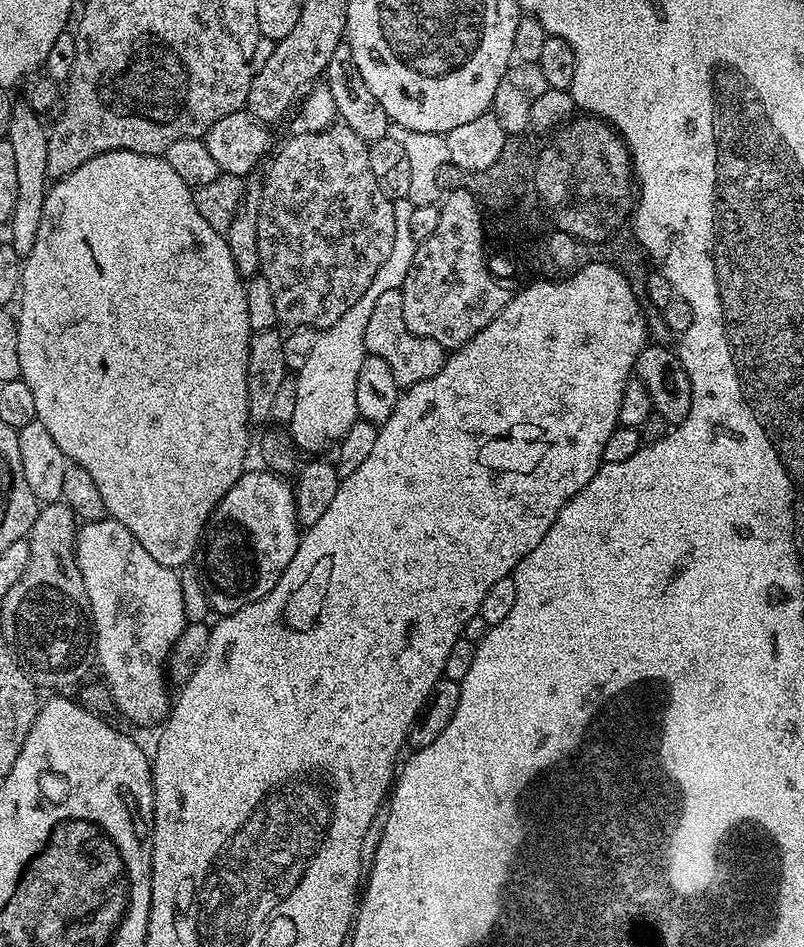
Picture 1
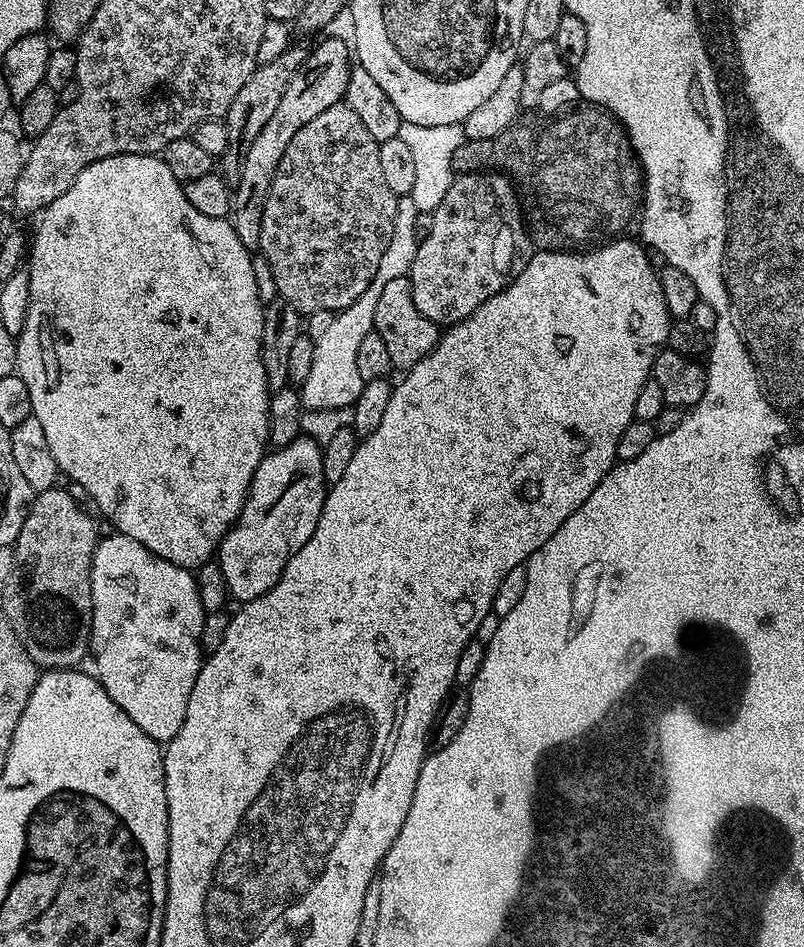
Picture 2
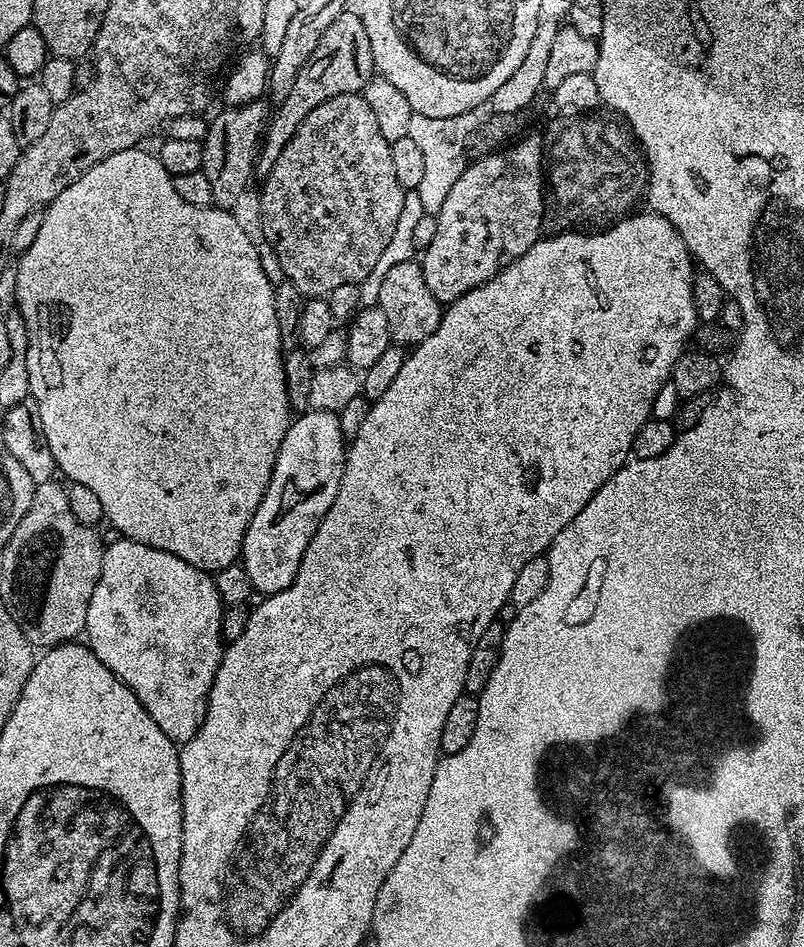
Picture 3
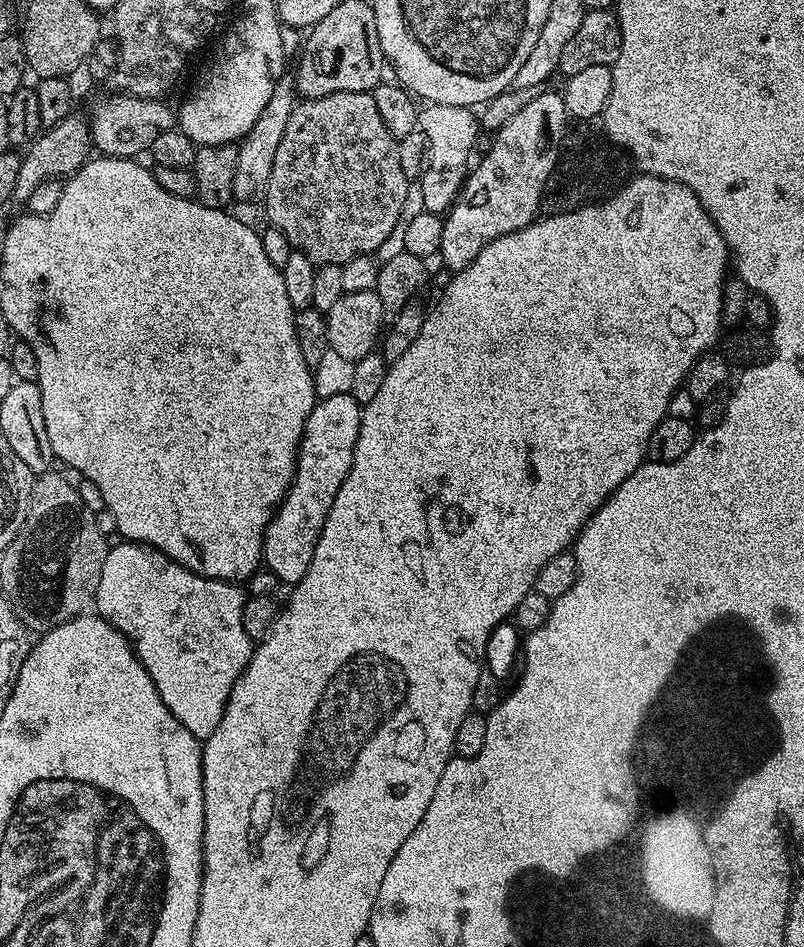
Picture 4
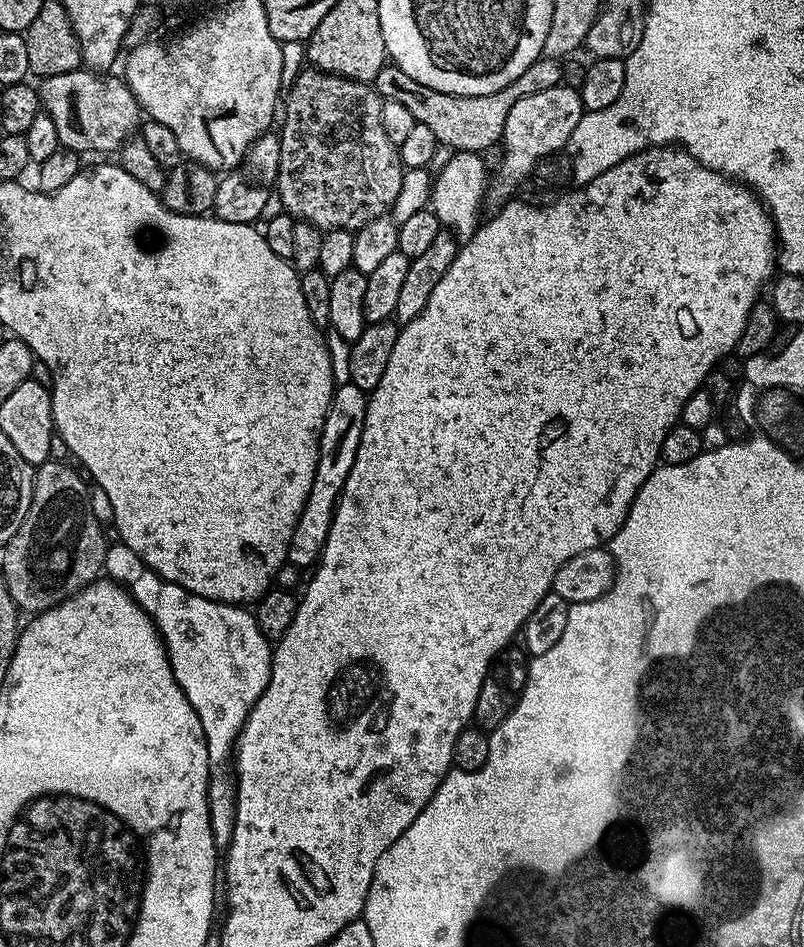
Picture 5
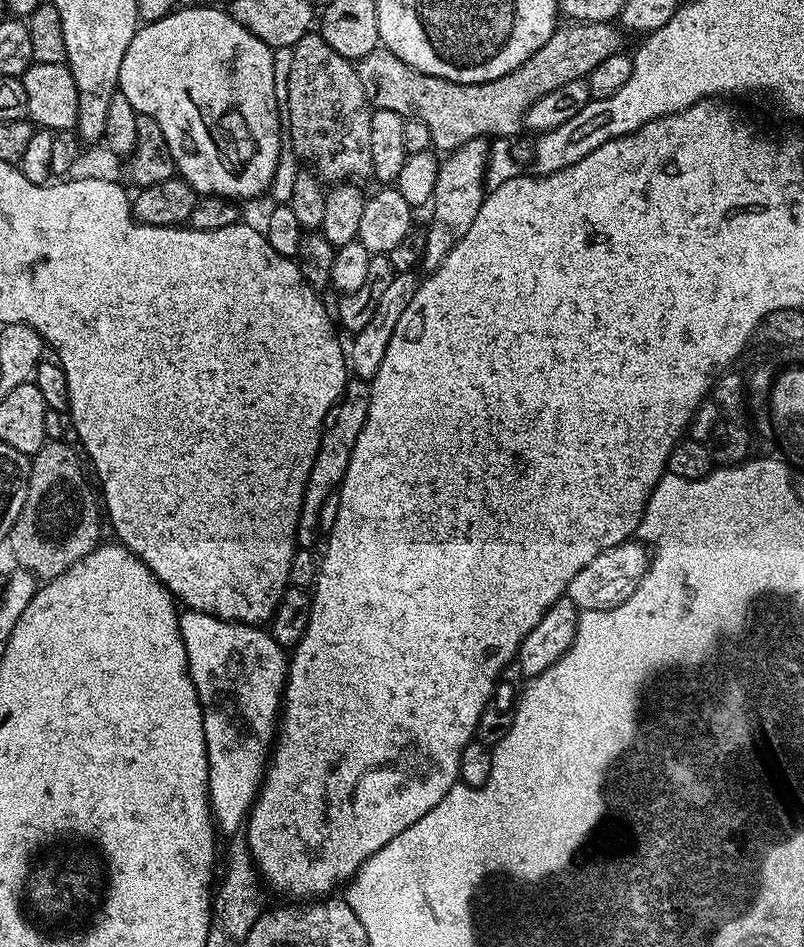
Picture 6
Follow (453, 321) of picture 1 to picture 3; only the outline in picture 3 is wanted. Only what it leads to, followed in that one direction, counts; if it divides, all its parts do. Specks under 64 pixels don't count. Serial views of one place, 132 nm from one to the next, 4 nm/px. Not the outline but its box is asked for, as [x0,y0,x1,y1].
[419,135,546,305]

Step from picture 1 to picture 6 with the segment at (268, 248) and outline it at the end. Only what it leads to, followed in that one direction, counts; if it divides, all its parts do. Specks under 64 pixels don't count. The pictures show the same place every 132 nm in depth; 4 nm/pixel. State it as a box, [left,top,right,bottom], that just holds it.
[286,30,373,186]

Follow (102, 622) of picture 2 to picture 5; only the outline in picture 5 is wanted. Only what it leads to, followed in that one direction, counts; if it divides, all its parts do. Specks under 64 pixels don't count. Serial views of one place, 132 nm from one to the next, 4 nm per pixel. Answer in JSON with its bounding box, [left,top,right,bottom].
[104,542,273,763]

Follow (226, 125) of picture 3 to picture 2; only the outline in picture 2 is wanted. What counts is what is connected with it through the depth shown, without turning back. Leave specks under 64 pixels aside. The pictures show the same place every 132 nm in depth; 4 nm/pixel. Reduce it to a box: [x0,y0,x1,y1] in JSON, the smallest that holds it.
[218,46,309,186]

